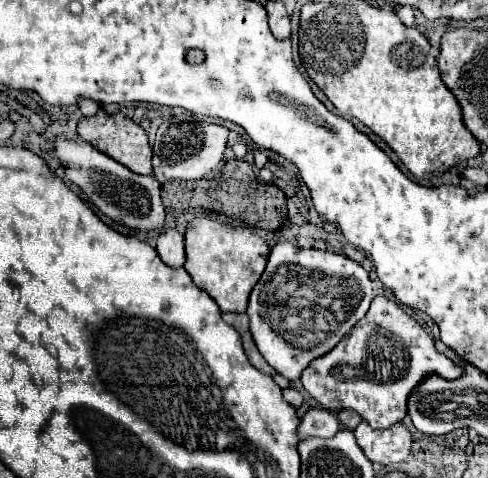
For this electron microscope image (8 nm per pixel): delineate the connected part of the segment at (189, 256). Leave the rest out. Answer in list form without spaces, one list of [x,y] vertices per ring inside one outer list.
[[[210,218],[192,220],[186,228],[184,238],[186,238],[184,268],[192,276],[194,284],[206,290],[222,312],[246,312],[248,296],[266,268],[270,246],[250,228],[220,224]]]

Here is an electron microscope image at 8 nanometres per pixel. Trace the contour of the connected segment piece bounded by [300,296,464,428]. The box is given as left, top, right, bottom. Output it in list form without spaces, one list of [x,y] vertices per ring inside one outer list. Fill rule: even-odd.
[[[376,296],[368,314],[346,334],[346,340],[340,340],[338,346],[328,352],[328,356],[320,356],[310,362],[310,366],[302,372],[300,380],[306,392],[326,410],[340,412],[342,408],[358,412],[372,428],[390,428],[392,424],[404,420],[406,416],[406,396],[414,390],[414,382],[422,380],[428,374],[440,374],[444,378],[462,378],[464,368],[454,364],[444,354],[438,354],[428,332],[408,316],[394,300],[386,296]]]

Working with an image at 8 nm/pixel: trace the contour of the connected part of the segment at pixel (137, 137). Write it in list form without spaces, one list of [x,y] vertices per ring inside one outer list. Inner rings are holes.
[[[100,108],[94,116],[90,118],[82,118],[78,122],[78,136],[86,142],[90,142],[94,148],[98,148],[100,152],[108,154],[110,158],[122,162],[124,166],[128,166],[132,172],[136,174],[152,174],[152,148],[148,144],[148,136],[144,132],[144,128],[136,122],[132,122],[130,118],[126,118],[124,114],[116,112],[116,114],[108,114],[104,108]]]

